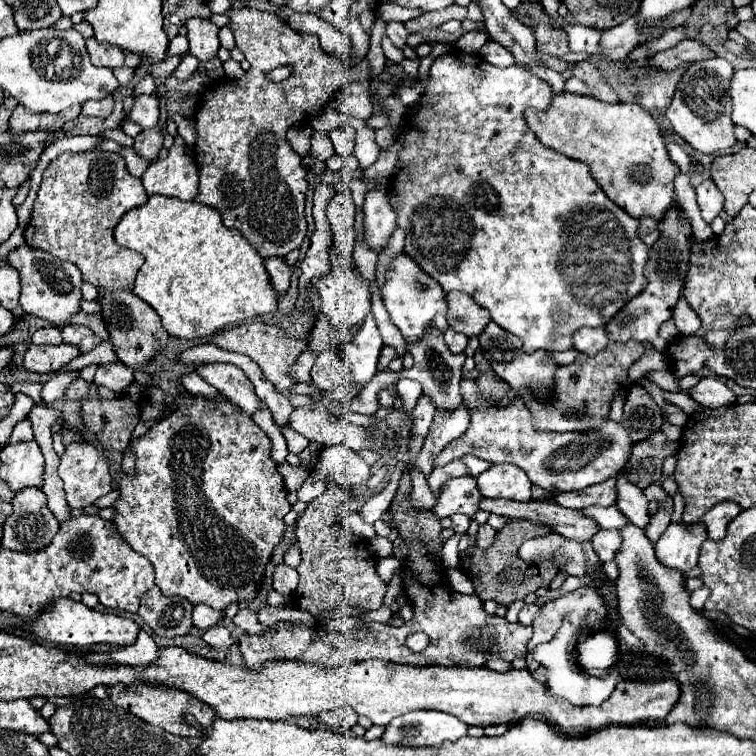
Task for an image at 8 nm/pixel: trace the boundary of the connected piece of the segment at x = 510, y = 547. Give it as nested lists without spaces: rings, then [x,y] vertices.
[[[509,521],[495,537],[495,543],[489,549],[479,549],[475,547],[475,551],[469,557],[469,563],[461,567],[461,571],[471,579],[473,587],[475,587],[475,595],[481,601],[489,601],[493,599],[495,603],[509,607],[511,603],[525,599],[525,595],[535,593],[539,587],[549,587],[549,583],[555,579],[557,575],[557,567],[551,561],[537,561],[537,563],[525,563],[523,559],[519,559],[517,549],[525,539],[537,537],[539,533],[549,533],[551,529],[545,525],[533,525],[531,521]]]

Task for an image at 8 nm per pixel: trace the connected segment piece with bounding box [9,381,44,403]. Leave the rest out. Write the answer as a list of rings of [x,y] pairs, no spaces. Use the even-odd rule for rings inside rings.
[[[29,381],[16,382],[9,386],[9,389],[14,394],[22,392],[29,395],[36,403],[42,401],[41,391],[43,383],[33,383]]]

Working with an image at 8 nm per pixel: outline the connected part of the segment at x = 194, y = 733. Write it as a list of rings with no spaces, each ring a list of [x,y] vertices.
[[[135,683],[129,689],[125,685],[115,685],[115,687],[109,687],[109,697],[115,705],[131,711],[139,719],[143,719],[151,725],[157,725],[157,727],[173,733],[173,735],[179,735],[179,737],[201,737],[199,731],[185,721],[185,715],[193,715],[203,729],[211,727],[211,723],[217,719],[217,713],[213,709],[209,709],[207,703],[201,703],[195,697],[191,697],[185,691],[179,691],[179,689],[151,687],[151,685],[145,685],[145,683]]]

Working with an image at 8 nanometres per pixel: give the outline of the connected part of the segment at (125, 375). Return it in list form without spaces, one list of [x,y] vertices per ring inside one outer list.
[[[109,363],[109,365],[101,365],[95,373],[93,383],[95,385],[103,385],[109,387],[115,393],[123,393],[133,381],[133,371],[131,367],[125,367],[123,363]]]

